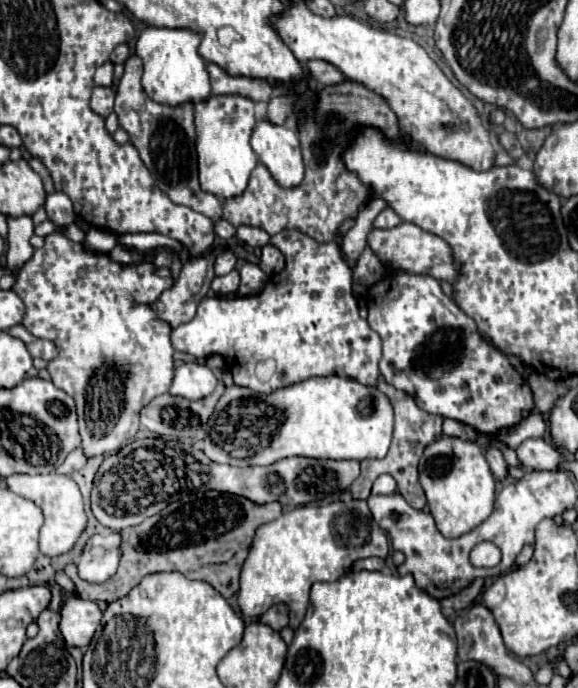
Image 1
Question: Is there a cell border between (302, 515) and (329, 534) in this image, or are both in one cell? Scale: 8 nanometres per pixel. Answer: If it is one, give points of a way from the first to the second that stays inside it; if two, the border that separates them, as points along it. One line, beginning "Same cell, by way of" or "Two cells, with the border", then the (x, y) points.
Same cell, by way of (323, 525)

